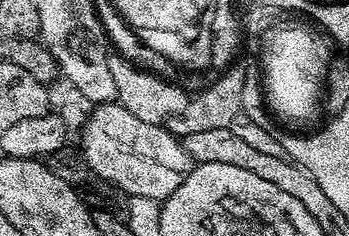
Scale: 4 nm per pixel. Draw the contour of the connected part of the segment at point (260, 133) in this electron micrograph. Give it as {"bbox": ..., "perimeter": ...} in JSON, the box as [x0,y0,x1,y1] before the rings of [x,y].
{"bbox":[163,64,287,158],"perimeter":[[[233,64],[224,72],[218,73],[218,78],[202,94],[194,93],[190,97],[187,108],[183,108],[183,112],[179,112],[179,116],[171,116],[163,125],[165,129],[170,130],[172,134],[176,134],[182,140],[191,132],[211,132],[211,128],[227,128],[231,132],[235,132],[235,136],[242,138],[245,143],[251,144],[251,148],[255,148],[259,152],[267,152],[267,156],[284,158],[287,154],[287,147],[279,144],[279,140],[275,140],[275,136],[271,136],[271,132],[263,129],[260,122],[252,122],[243,112],[241,93],[245,83],[246,67],[239,65]]]}

